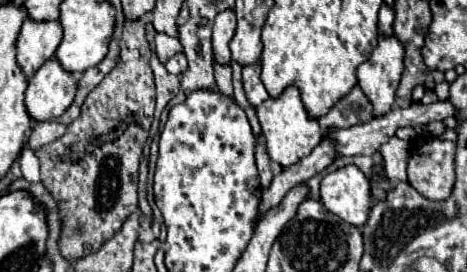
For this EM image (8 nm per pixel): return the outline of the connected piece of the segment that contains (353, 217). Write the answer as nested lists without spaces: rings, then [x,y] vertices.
[[[344,166],[324,176],[320,184],[322,204],[352,226],[362,226],[370,214],[370,184],[356,166]]]

